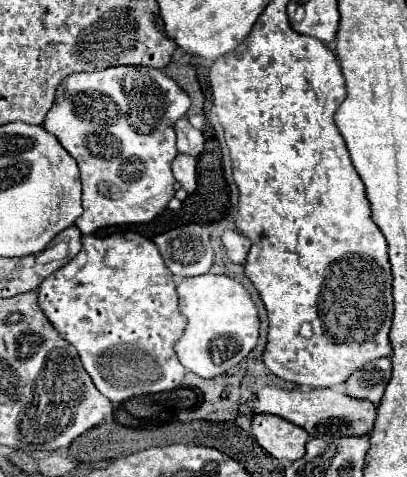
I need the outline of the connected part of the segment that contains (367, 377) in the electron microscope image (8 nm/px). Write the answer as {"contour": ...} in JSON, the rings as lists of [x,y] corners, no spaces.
{"contour":[[[381,357],[381,359],[369,361],[363,367],[359,367],[343,383],[343,391],[345,395],[355,397],[355,399],[367,399],[377,407],[389,379],[391,379],[391,359]]]}

